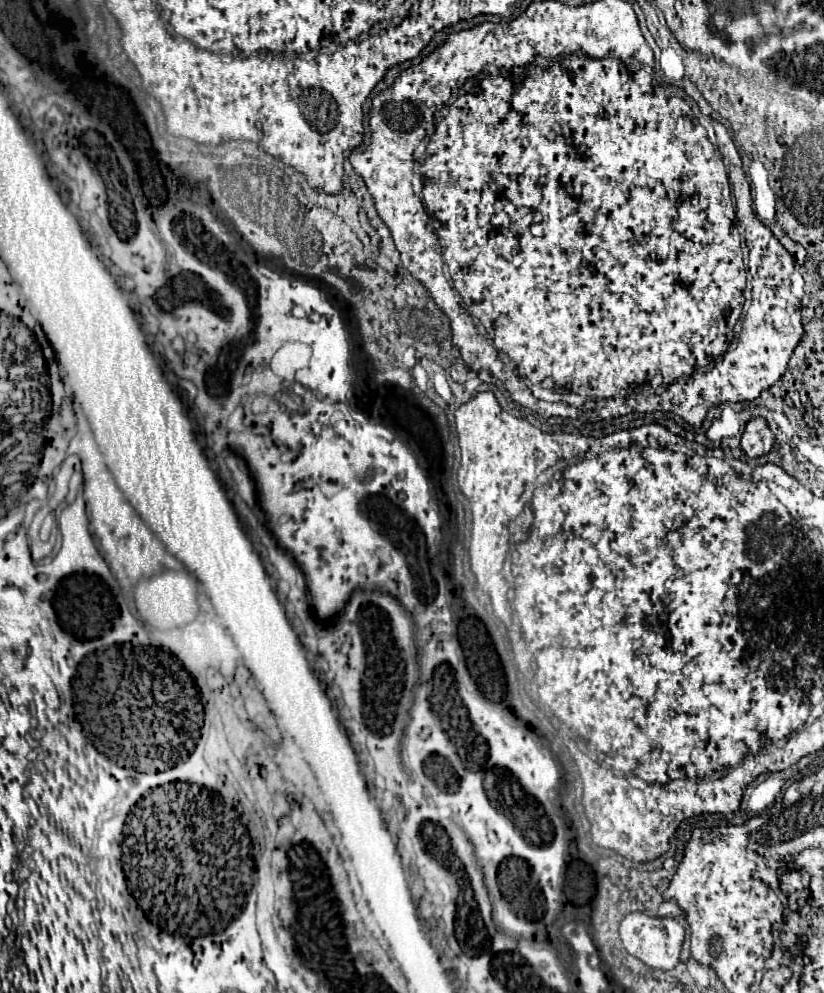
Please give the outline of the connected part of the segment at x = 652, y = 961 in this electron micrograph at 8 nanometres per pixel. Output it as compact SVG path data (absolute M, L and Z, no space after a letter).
M642 912L628 914L620 924L620 938L628 954L642 960L656 970L674 970L680 962L680 950L684 942L684 928L674 918L654 918Z

